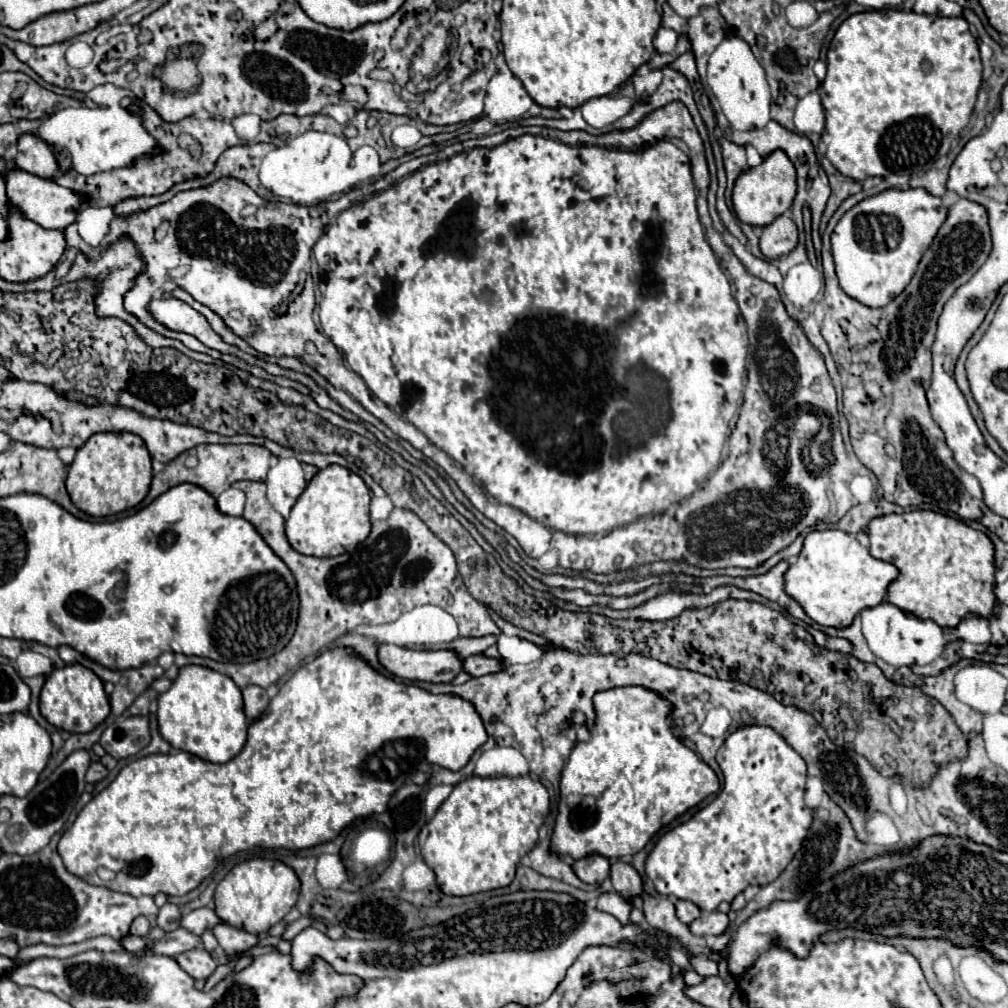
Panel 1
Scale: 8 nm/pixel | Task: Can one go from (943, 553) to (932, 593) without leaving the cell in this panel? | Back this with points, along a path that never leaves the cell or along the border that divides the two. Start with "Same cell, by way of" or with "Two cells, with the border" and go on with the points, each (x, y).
Same cell, by way of (935, 579)

